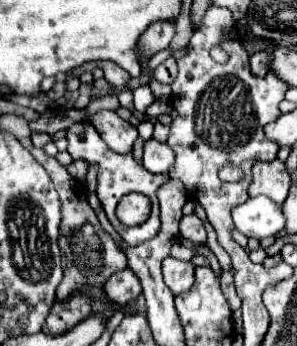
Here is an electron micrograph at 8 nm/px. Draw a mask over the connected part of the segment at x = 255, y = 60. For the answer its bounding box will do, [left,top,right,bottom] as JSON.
[251,50,273,76]

